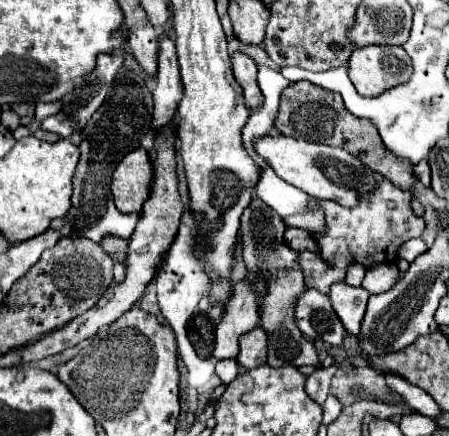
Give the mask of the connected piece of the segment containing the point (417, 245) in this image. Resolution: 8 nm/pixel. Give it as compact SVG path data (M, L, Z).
M412 238L412 240L408 240L408 242L400 248L400 258L406 258L408 262L412 262L416 256L424 254L426 250L428 250L428 246L424 244L422 238Z

